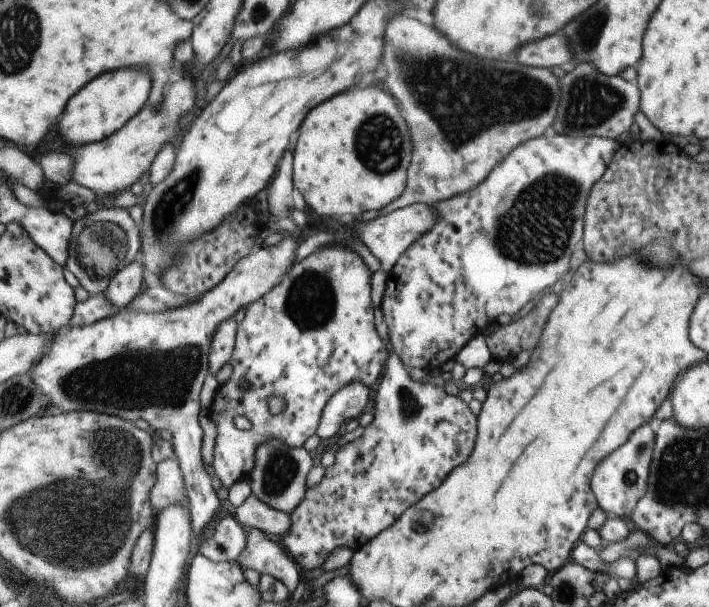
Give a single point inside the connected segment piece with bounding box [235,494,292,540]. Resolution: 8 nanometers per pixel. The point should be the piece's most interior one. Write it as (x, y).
(253, 513)

